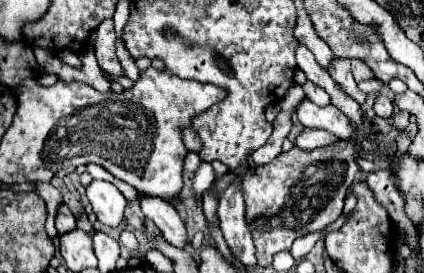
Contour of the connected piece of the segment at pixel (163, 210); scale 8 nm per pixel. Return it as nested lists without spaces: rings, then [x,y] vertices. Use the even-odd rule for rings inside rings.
[[[141,197],[141,209],[147,219],[151,219],[161,235],[175,247],[185,249],[187,247],[187,229],[179,213],[173,205],[167,201],[161,201],[159,197]]]

